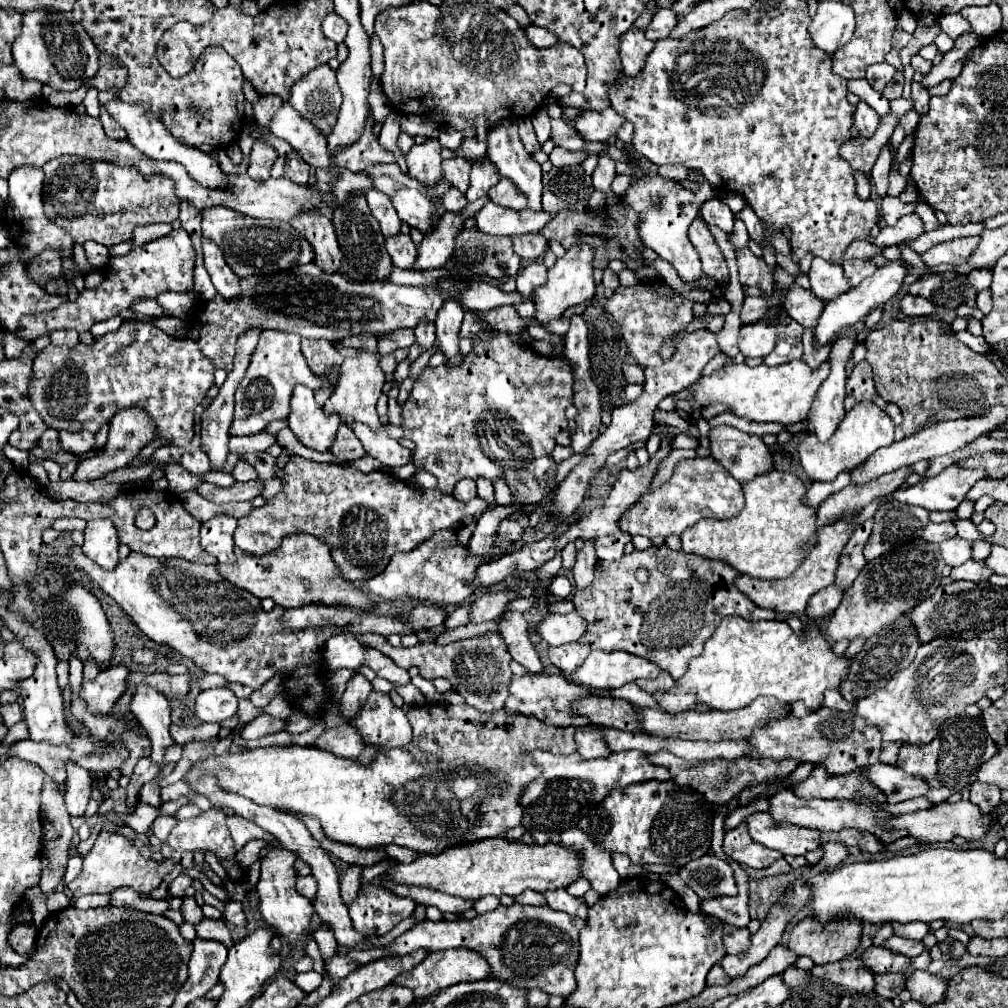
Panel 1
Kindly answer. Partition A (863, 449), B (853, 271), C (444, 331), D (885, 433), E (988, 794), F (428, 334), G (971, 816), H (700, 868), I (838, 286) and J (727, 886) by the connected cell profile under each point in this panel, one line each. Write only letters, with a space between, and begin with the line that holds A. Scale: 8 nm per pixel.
A D
B
C
E
F
G
H J
I

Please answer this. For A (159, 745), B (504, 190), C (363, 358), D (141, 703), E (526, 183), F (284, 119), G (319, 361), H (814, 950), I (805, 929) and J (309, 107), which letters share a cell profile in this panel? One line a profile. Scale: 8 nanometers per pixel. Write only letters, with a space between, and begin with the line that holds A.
A D
B
C
E
F
G
H I
J

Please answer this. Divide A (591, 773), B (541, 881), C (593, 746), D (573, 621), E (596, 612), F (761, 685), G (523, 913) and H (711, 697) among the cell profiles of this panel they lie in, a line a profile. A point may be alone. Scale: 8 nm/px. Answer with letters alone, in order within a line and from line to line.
A
B
C
D
E
F H
G

